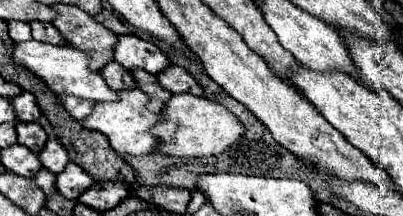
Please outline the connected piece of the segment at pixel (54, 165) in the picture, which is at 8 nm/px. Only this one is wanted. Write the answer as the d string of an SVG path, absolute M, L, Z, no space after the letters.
M49 140L45 144L45 148L39 152L39 160L49 172L59 174L59 172L65 170L65 166L69 162L69 154L59 140Z

